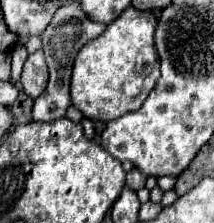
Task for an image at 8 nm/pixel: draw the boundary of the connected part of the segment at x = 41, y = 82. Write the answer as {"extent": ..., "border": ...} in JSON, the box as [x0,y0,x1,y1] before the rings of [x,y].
{"extent":[21,50,47,98],"border":[[[37,50],[33,54],[29,54],[29,58],[25,60],[23,72],[21,72],[21,90],[31,96],[37,98],[41,96],[41,92],[47,86],[47,64],[45,64],[45,56],[43,50]]]}

